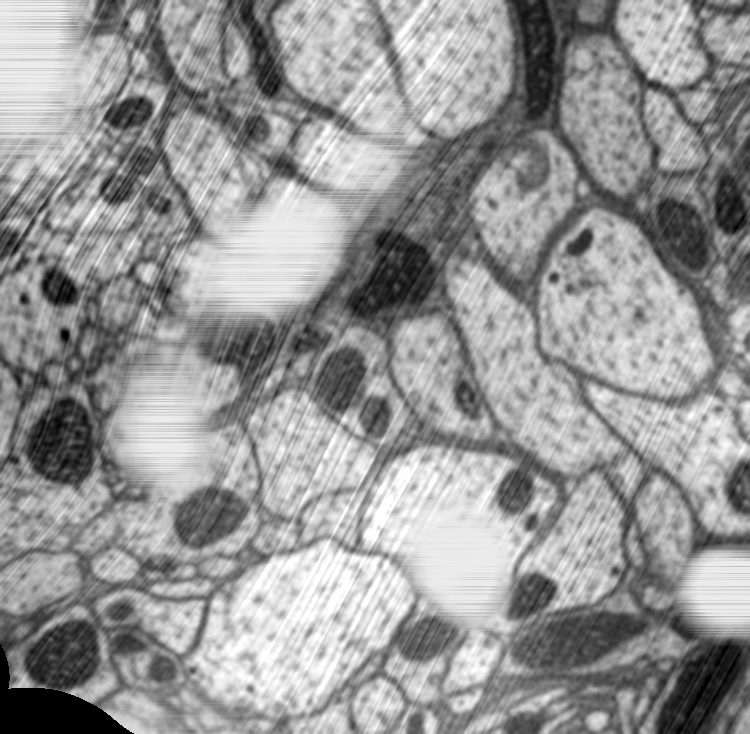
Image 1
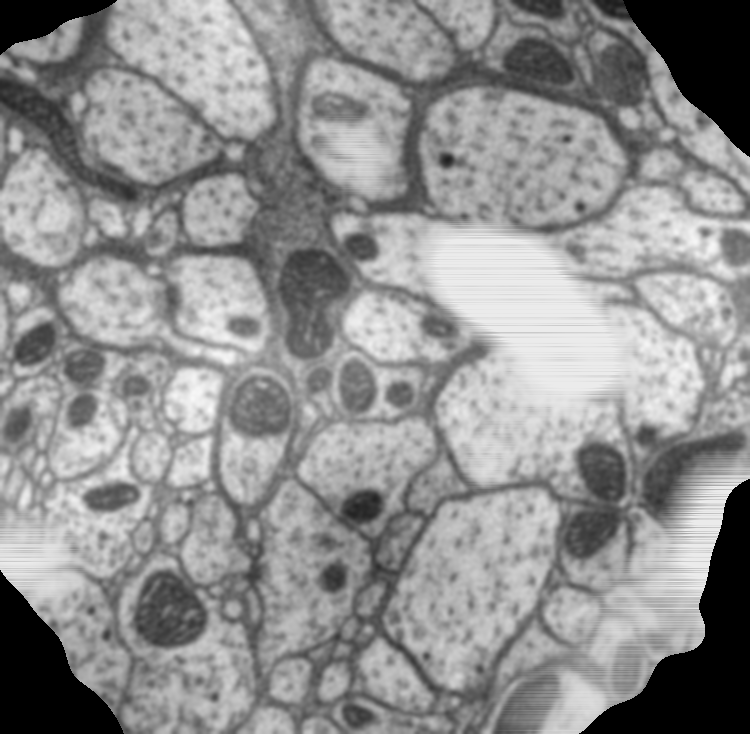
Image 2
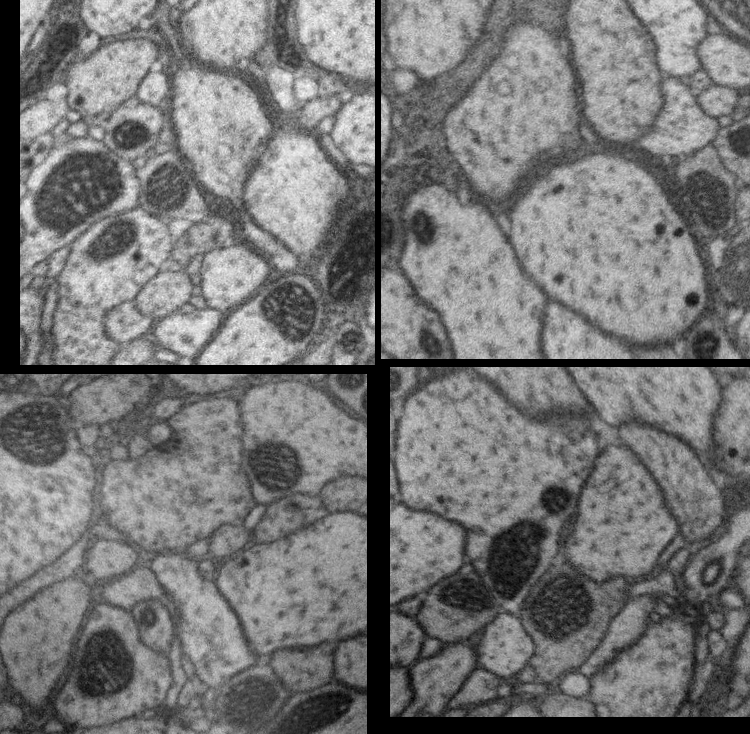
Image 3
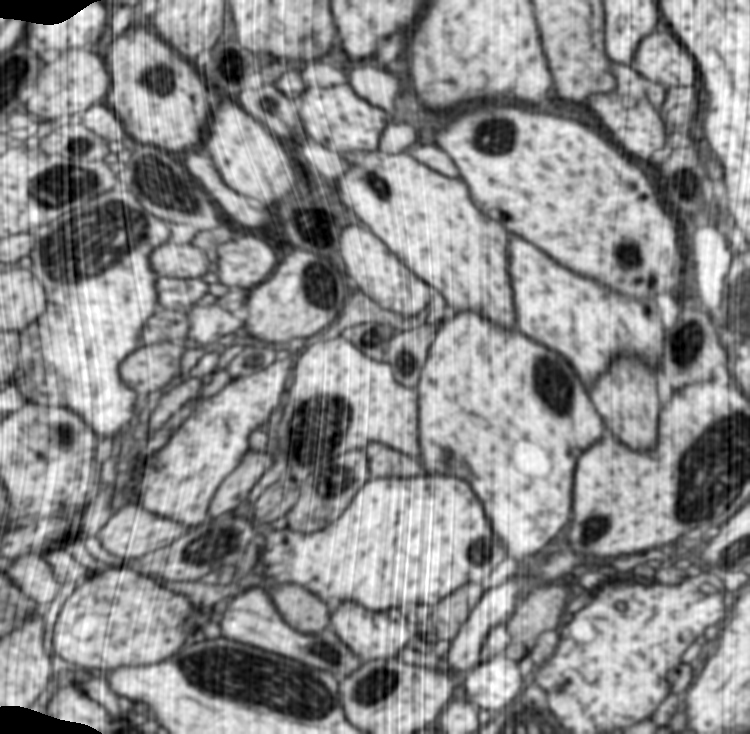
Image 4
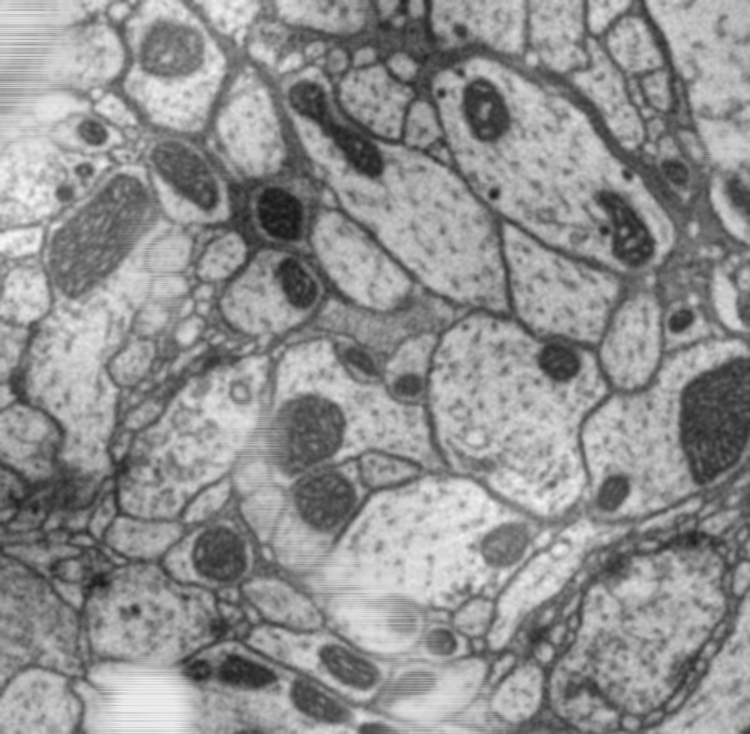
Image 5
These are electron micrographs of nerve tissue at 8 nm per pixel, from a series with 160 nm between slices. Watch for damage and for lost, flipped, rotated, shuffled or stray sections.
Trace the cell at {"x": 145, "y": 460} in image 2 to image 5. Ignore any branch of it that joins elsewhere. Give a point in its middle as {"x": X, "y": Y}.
{"x": 173, "y": 255}

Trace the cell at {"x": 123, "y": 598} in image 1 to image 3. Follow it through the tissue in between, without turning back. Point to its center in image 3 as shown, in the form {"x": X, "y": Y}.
{"x": 209, "y": 631}

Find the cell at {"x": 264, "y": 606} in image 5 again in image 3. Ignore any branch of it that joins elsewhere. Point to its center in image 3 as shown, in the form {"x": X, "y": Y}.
{"x": 301, "y": 671}

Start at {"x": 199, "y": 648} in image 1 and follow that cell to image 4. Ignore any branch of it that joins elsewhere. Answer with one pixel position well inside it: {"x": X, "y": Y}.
{"x": 394, "y": 542}

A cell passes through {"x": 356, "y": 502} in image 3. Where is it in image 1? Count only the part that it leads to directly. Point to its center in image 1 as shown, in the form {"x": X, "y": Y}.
{"x": 340, "y": 516}

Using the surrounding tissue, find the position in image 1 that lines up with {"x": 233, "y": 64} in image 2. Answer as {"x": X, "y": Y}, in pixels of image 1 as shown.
{"x": 463, "y": 49}

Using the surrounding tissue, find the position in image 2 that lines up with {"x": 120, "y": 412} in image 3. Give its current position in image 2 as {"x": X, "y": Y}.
{"x": 220, "y": 541}

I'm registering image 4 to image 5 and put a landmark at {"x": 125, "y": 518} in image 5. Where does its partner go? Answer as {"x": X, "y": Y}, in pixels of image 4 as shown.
{"x": 132, "y": 514}

